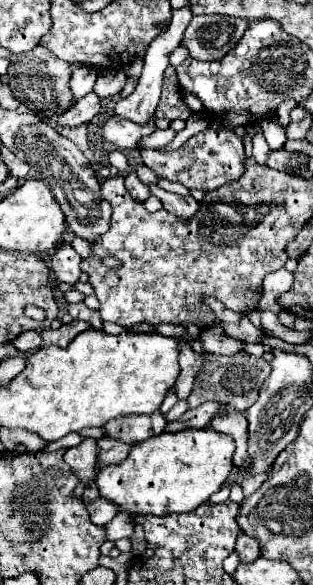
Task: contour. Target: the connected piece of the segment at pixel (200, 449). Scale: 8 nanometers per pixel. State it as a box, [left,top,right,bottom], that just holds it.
[97,428,233,516]

